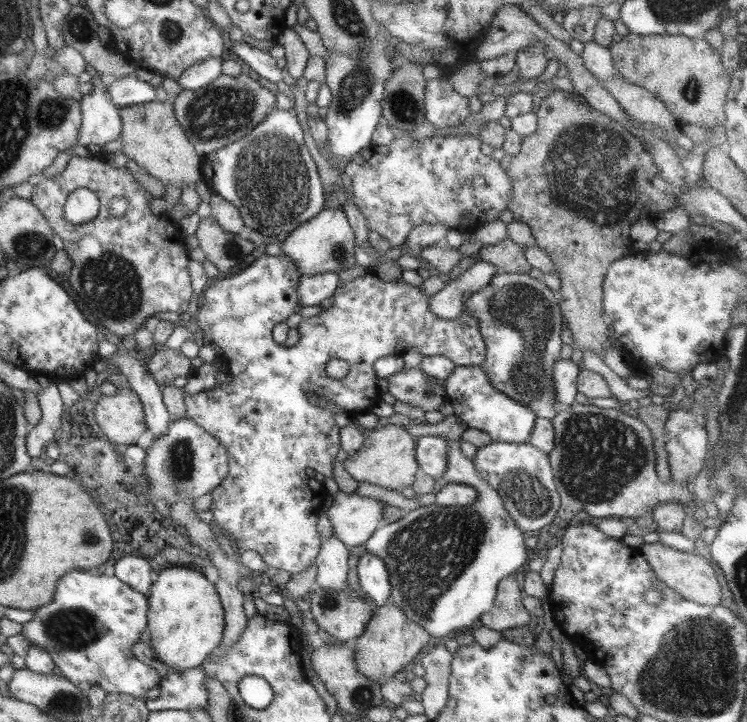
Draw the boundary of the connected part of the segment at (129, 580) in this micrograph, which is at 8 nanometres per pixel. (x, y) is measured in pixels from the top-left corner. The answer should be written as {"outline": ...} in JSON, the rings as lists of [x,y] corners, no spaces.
{"outline":[[[122,558],[114,564],[114,574],[123,584],[129,588],[150,597],[152,588],[152,569],[154,566],[148,564],[144,558]]]}

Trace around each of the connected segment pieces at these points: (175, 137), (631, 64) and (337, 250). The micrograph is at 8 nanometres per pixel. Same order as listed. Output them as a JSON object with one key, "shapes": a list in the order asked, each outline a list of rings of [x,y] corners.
{"shapes":[[[[150,102],[120,108],[123,153],[136,164],[145,168],[165,186],[169,183],[182,190],[185,184],[195,188],[195,183],[206,175],[204,157],[199,155],[194,145],[178,123],[170,102]]],[[[628,34],[624,36],[620,42],[614,42],[609,47],[611,56],[614,61],[615,72],[620,78],[623,78],[626,82],[630,84],[637,84],[638,86],[645,88],[648,92],[651,92],[658,100],[661,100],[664,104],[664,107],[676,116],[676,119],[684,124],[708,124],[708,126],[721,126],[726,122],[726,114],[724,113],[724,108],[727,101],[727,92],[731,85],[731,74],[725,69],[723,62],[721,61],[720,51],[712,48],[706,40],[700,39],[690,39],[686,36],[672,36],[672,35],[653,35],[653,36],[641,36]]],[[[324,209],[312,220],[307,220],[298,228],[295,228],[282,242],[282,253],[294,260],[298,272],[302,275],[322,274],[324,272],[335,272],[339,276],[343,270],[354,268],[354,233],[349,226],[349,220],[342,209]]]]}

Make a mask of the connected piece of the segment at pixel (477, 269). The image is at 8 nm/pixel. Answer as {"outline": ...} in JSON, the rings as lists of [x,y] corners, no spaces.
{"outline":[[[476,262],[457,279],[445,283],[445,287],[430,298],[429,306],[433,315],[442,320],[458,318],[458,309],[464,299],[473,292],[481,291],[495,274],[497,270],[492,264]]]}

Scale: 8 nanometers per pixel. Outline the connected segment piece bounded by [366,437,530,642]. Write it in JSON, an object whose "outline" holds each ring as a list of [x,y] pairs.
{"outline":[[[447,437],[443,438],[446,442],[446,447],[448,447],[448,466],[446,466],[446,474],[439,478],[434,478],[436,482],[436,488],[441,489],[442,487],[450,483],[459,483],[466,486],[472,486],[476,492],[478,492],[478,499],[474,505],[469,507],[442,507],[442,506],[421,506],[418,507],[416,511],[412,511],[407,514],[398,522],[392,522],[392,524],[382,524],[372,537],[367,540],[366,547],[368,554],[374,554],[378,558],[381,558],[386,565],[386,570],[388,570],[388,576],[390,579],[391,588],[391,603],[396,605],[400,609],[408,620],[412,620],[414,624],[420,624],[425,628],[425,631],[432,636],[434,642],[441,642],[446,638],[457,634],[459,630],[468,630],[468,628],[474,628],[476,624],[480,624],[481,616],[486,614],[490,609],[494,607],[494,601],[496,601],[496,594],[499,582],[504,577],[510,577],[512,572],[518,571],[518,568],[526,565],[526,560],[528,560],[528,555],[530,553],[524,545],[524,532],[520,531],[506,509],[504,509],[504,502],[502,497],[498,495],[495,489],[492,489],[488,485],[474,466],[474,461],[468,460],[462,456],[460,452],[460,443],[458,441],[451,441]]]}

